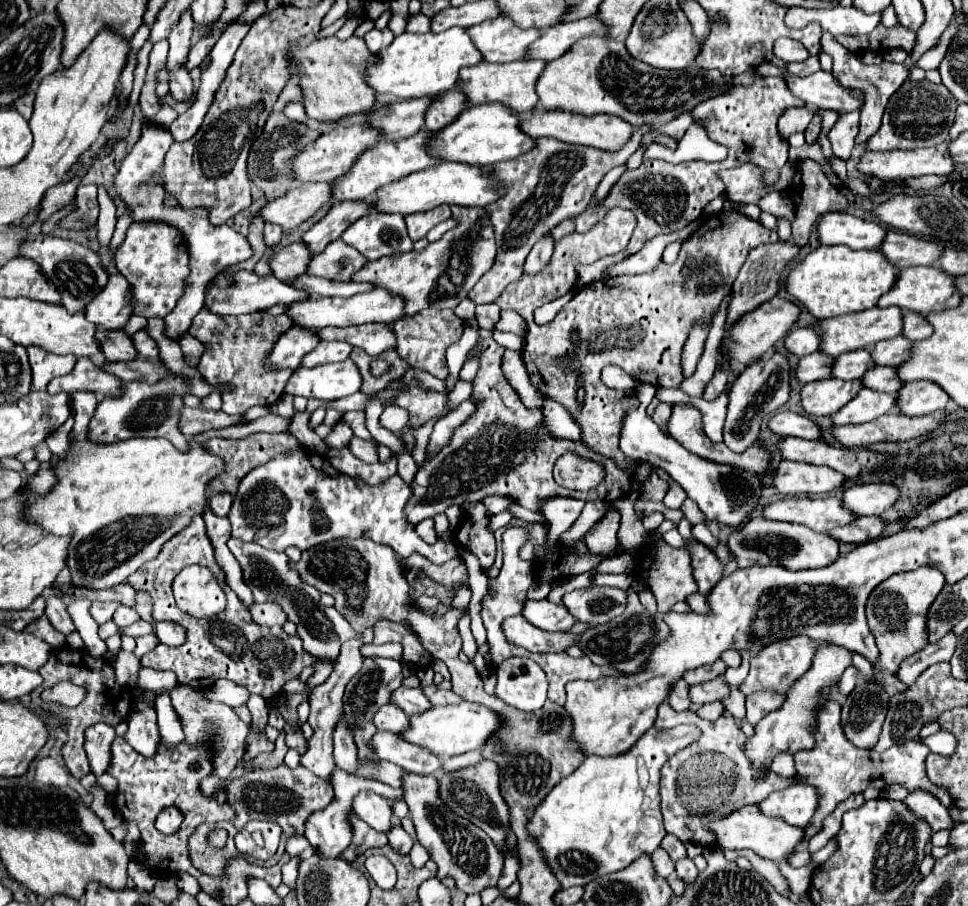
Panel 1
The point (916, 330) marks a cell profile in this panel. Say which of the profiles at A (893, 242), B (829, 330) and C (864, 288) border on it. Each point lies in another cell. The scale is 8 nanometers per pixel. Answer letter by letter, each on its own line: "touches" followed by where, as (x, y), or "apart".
A: apart
B: touches (903, 322)
C: apart

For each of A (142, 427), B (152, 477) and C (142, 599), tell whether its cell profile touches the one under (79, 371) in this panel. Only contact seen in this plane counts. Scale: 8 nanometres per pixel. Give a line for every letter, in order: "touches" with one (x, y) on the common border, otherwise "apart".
A: touches (113, 395)
B: touches (85, 390)
C: apart

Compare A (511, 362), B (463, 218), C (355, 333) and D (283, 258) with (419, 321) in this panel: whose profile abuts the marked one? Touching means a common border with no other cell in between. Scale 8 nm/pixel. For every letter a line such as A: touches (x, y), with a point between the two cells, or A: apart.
A: apart
B: touches (432, 307)
C: touches (395, 335)
D: apart

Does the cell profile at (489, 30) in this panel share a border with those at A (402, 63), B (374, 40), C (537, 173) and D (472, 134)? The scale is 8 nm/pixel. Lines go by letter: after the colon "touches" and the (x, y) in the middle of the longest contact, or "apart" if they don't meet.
A: touches (475, 45)
B: apart
C: apart
D: apart

